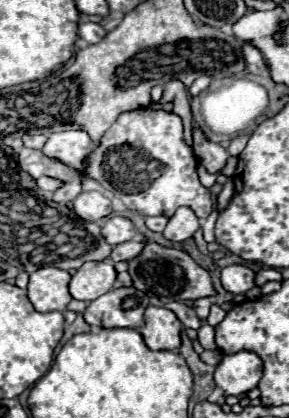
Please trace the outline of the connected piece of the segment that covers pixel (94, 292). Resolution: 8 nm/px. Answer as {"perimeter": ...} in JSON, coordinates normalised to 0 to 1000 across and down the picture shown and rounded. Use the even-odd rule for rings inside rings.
{"perimeter":[[[381,622],[353,627],[291,627],[284,641],[249,651],[242,703],[263,718],[318,722],[339,708],[388,694],[401,670],[401,646]]]}

